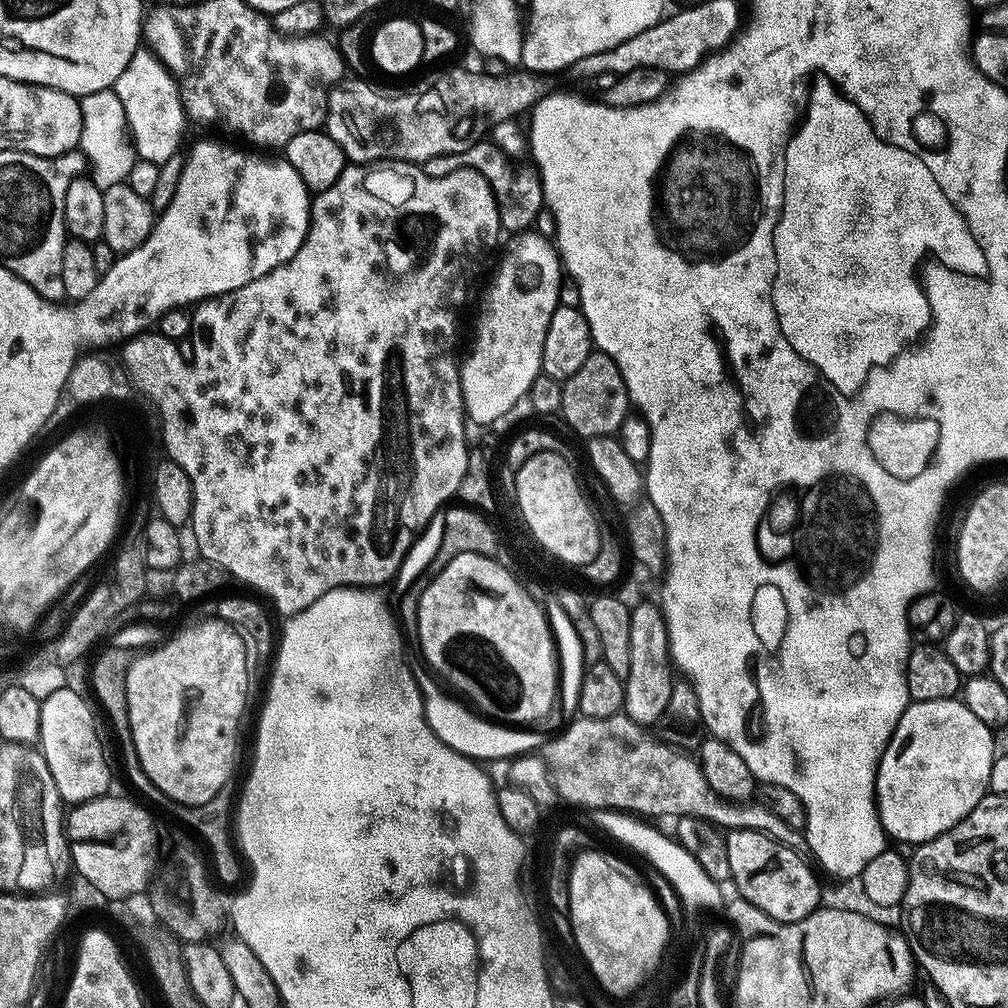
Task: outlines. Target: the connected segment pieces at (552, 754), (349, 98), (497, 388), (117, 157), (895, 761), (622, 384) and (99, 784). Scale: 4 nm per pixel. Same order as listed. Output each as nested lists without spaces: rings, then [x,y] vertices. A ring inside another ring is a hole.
[[[626,714],[611,716],[610,718],[586,718],[580,716],[573,719],[573,723],[561,736],[549,739],[542,749],[542,759],[548,765],[555,782],[556,795],[568,804],[577,804],[587,810],[615,808],[617,812],[635,814],[641,818],[656,818],[652,816],[697,816],[700,820],[708,820],[721,830],[754,830],[774,838],[790,850],[804,854],[808,852],[807,839],[799,828],[786,826],[778,814],[770,814],[767,806],[759,802],[741,802],[728,800],[719,795],[702,774],[699,759],[671,743],[663,744],[660,740],[651,740],[643,736],[643,731]]]
[[[452,68],[445,76],[440,76],[436,80],[433,88],[428,88],[425,92],[408,92],[405,96],[383,96],[380,92],[375,92],[370,85],[364,81],[364,78],[352,78],[352,88],[348,88],[343,82],[337,83],[328,89],[327,111],[324,114],[323,127],[326,129],[330,138],[334,138],[334,142],[338,142],[338,146],[342,146],[345,157],[352,162],[387,162],[390,160],[403,160],[413,164],[423,165],[424,160],[435,162],[438,154],[458,154],[462,150],[470,150],[470,146],[481,143],[491,133],[492,128],[498,126],[499,123],[506,122],[515,118],[523,117],[529,110],[535,106],[540,99],[546,94],[544,88],[545,77],[535,72],[527,70],[512,70],[507,76],[493,76],[480,72],[467,72],[464,68]]]
[[[525,230],[511,237],[512,245],[496,268],[496,277],[484,296],[484,309],[476,324],[476,341],[472,353],[463,357],[460,364],[460,389],[464,394],[464,411],[467,419],[476,424],[492,424],[500,420],[516,403],[527,397],[536,377],[541,375],[542,342],[546,342],[546,330],[550,318],[560,302],[562,256],[553,241],[539,236],[536,230]]]
[[[111,88],[83,96],[79,101],[82,114],[82,134],[78,146],[91,167],[93,164],[95,168],[93,172],[90,172],[90,178],[102,190],[123,183],[138,157],[127,128],[120,98]]]
[[[953,698],[950,700],[939,700],[938,702],[909,703],[907,710],[902,714],[902,718],[896,723],[894,734],[882,754],[880,765],[876,771],[876,810],[880,814],[880,824],[884,828],[885,833],[887,833],[891,839],[893,836],[894,839],[901,840],[904,844],[915,846],[925,844],[927,840],[938,838],[938,834],[950,830],[962,818],[966,818],[966,814],[970,814],[970,810],[974,810],[974,806],[978,806],[978,802],[989,795],[988,783],[990,782],[990,766],[998,754],[996,740],[992,736],[995,736],[993,729],[988,728],[986,722],[980,721],[979,718],[966,707],[963,699]]]
[[[593,350],[570,374],[570,378],[563,381],[562,400],[559,415],[583,438],[594,436],[616,436],[622,422],[630,414],[630,397],[626,390],[626,382],[622,378],[620,365],[602,350]]]
[[[66,686],[50,694],[50,698],[40,701],[38,748],[44,753],[46,766],[50,766],[50,774],[54,778],[54,786],[58,786],[61,801],[68,806],[75,806],[99,796],[107,796],[111,789],[108,787],[112,784],[112,772],[108,769],[107,758],[104,757],[104,744],[96,733],[96,716],[92,713],[93,705],[89,704],[72,689],[72,686]]]

